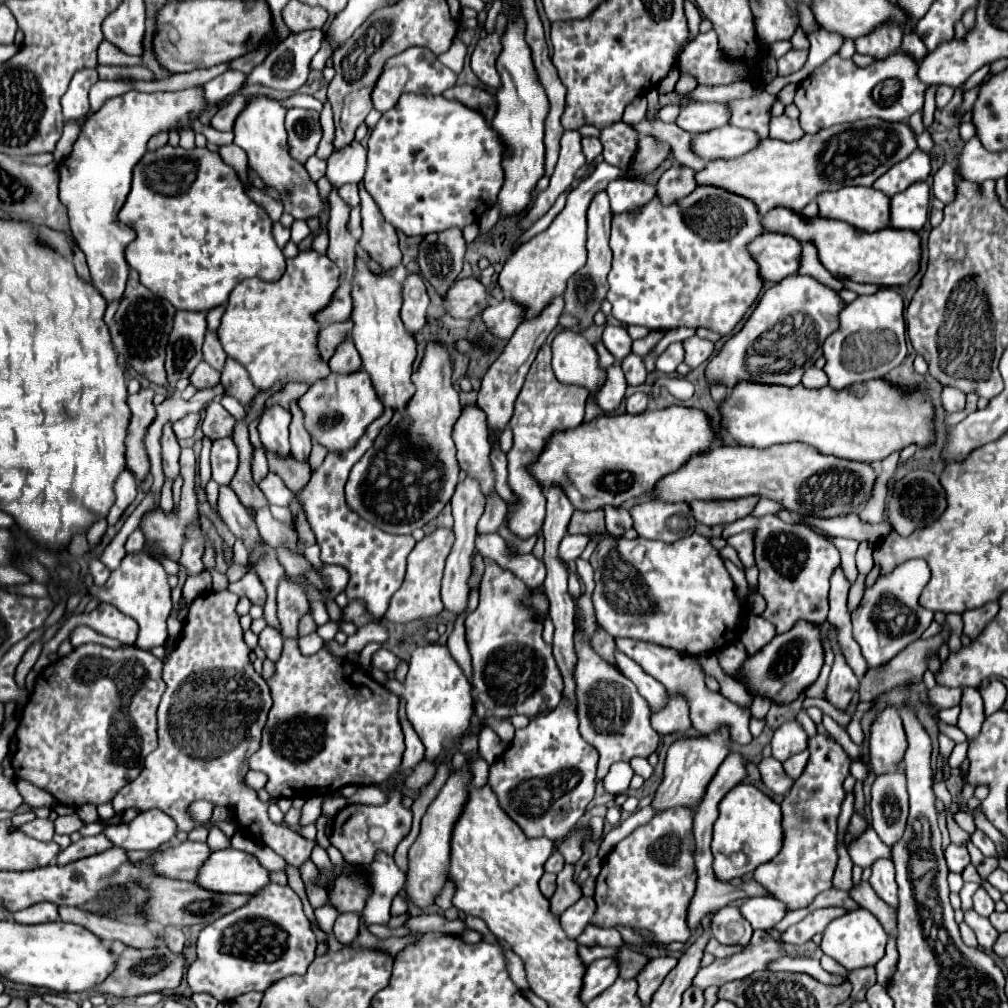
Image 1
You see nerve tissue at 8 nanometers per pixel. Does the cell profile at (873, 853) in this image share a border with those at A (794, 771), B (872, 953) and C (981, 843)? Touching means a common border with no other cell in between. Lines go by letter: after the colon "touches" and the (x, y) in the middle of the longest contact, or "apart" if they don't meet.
A: apart
B: apart
C: apart

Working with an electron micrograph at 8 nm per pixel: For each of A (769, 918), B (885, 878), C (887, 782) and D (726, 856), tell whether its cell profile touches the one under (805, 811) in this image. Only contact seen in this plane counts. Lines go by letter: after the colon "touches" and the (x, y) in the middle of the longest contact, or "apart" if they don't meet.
A: touches (780, 903)
B: apart
C: apart
D: touches (780, 843)

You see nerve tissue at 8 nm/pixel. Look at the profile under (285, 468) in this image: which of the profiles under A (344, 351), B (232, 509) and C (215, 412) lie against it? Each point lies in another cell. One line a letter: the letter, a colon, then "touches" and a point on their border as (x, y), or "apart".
A: apart
B: apart
C: apart

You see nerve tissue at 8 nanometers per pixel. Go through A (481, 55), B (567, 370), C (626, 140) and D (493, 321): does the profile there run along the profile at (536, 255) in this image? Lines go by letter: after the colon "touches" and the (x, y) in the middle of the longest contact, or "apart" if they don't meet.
A: apart
B: apart
C: touches (613, 165)
D: touches (517, 303)

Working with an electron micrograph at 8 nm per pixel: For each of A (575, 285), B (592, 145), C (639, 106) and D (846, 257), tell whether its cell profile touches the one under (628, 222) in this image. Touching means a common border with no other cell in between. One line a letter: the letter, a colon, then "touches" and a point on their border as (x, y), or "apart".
A: touches (612, 256)
B: apart
C: apart
D: touches (764, 224)

